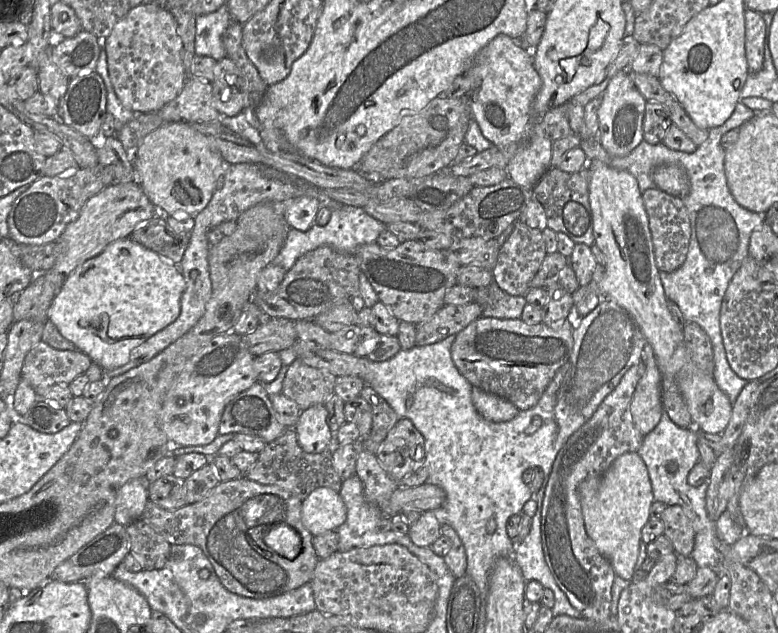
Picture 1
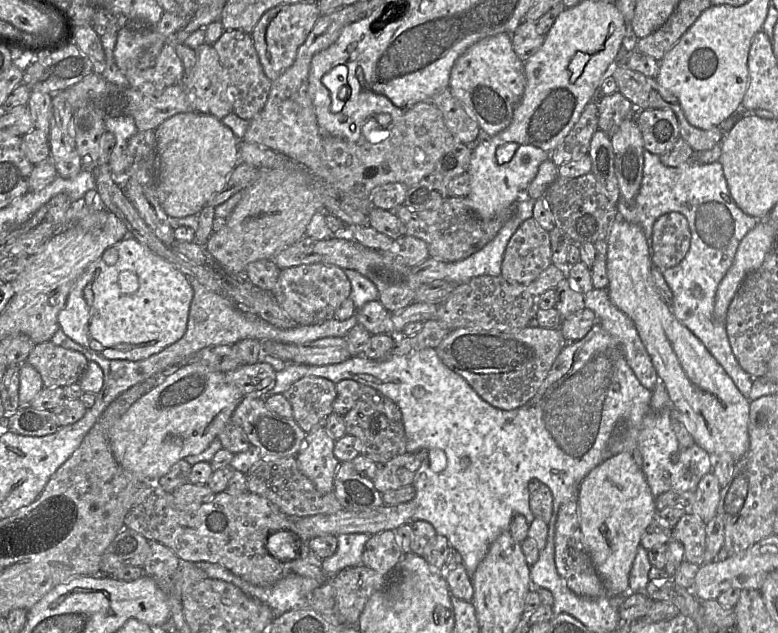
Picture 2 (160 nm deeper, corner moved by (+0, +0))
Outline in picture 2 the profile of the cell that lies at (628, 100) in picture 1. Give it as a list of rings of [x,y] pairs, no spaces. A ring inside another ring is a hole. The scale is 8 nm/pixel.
[[[636,117],[624,120],[610,139],[620,196],[633,202],[641,187],[644,167],[644,144]]]

